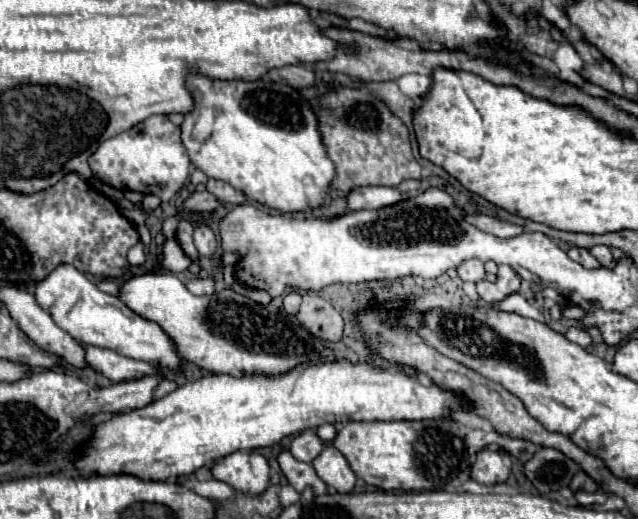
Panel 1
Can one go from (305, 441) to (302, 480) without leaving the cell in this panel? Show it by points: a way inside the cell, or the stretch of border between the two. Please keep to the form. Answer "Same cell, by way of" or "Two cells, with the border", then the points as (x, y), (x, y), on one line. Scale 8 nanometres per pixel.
Two cells, with the border (287, 447), (289, 451), (292, 453), (292, 456), (296, 458), (296, 460), (311, 463)

